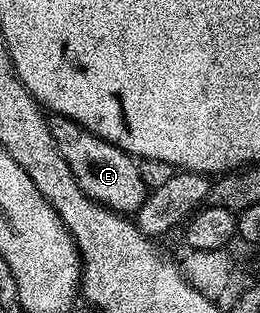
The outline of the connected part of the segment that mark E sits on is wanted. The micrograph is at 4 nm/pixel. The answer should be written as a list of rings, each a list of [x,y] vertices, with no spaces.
[[[51,115],[49,122],[52,138],[64,162],[68,162],[80,190],[84,190],[84,194],[88,194],[88,198],[92,198],[97,204],[102,204],[114,212],[137,213],[147,198],[148,190],[140,178],[135,157],[112,142],[92,134],[87,128],[66,116]]]

